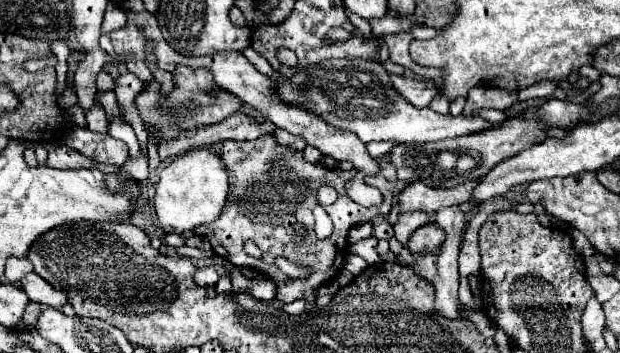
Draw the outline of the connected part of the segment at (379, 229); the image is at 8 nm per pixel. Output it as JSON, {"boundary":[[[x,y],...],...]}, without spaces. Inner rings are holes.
{"boundary":[[[386,221],[373,225],[373,236],[377,239],[390,240],[394,236],[394,230],[391,224]]]}

